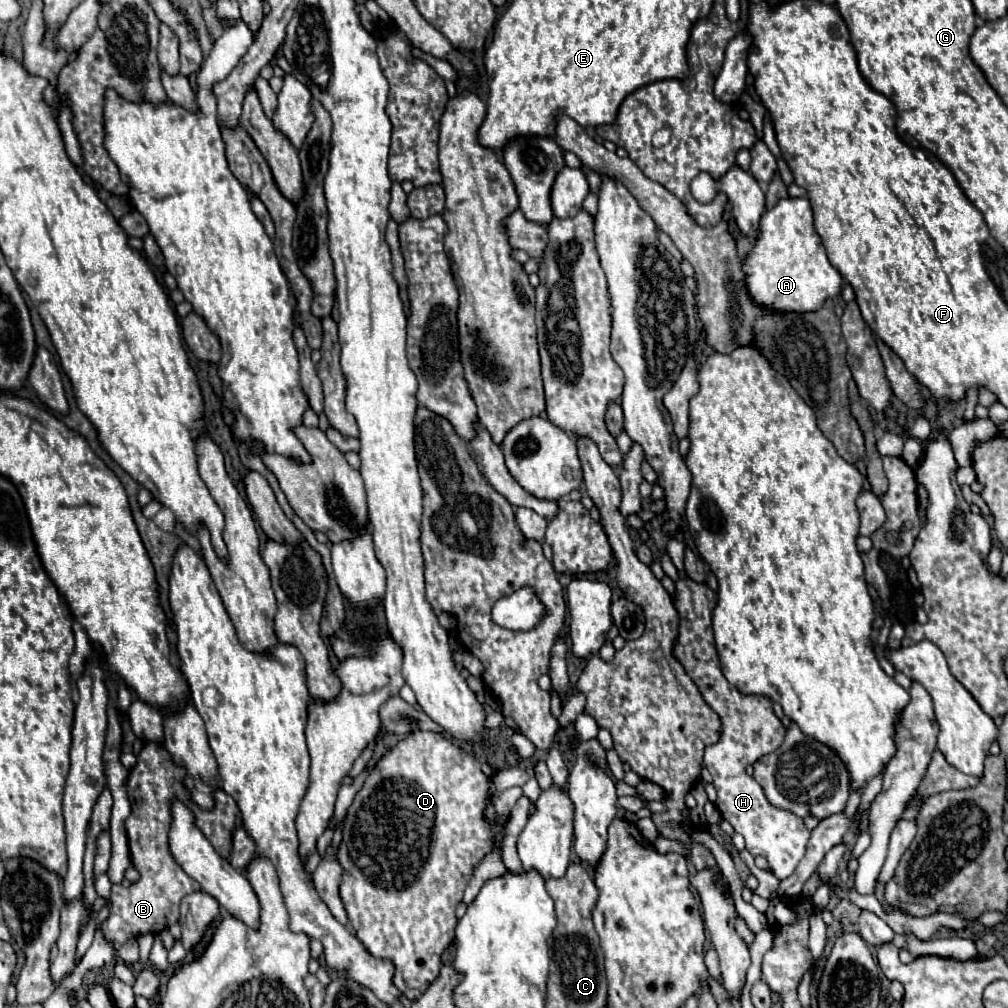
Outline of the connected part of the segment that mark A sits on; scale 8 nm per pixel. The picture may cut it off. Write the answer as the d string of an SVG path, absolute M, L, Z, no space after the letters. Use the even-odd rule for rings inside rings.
M806 197L782 199L760 219L760 229L742 261L748 297L774 313L806 313L822 309L828 297L842 289L842 275L826 257L826 249L814 229L812 209Z

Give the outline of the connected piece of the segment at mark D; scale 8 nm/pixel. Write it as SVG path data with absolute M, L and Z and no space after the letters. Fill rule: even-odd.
M414 731L408 737L404 737L402 741L398 741L398 745L376 763L376 767L370 771L368 779L364 781L362 789L356 793L354 803L348 809L348 815L346 815L346 821L344 821L342 843L338 847L338 863L344 869L342 871L340 897L342 897L342 903L344 903L344 909L346 909L348 917L350 917L350 925L352 925L354 935L362 941L364 949L372 957L386 959L386 961L390 961L394 965L392 983L410 1001L418 999L430 987L430 983L438 977L440 963L442 963L442 953L454 941L454 929L456 929L456 921L458 921L456 919L456 905L462 901L464 887L470 881L470 875L472 875L474 865L492 849L492 831L490 831L488 823L482 817L484 805L488 803L486 791L488 791L488 777L482 773L480 763L472 755L466 755L460 747L452 745L440 733Z

